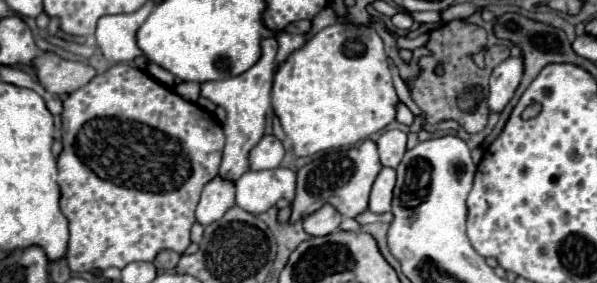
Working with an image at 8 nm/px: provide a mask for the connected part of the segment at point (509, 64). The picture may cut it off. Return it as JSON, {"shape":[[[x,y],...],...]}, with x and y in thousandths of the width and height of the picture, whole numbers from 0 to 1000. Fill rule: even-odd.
{"shape":[[[851,205],[838,233],[827,240],[821,269],[821,339],[817,339],[817,382],[821,396],[841,396],[844,375],[861,339],[861,318],[871,297],[878,254],[874,205]]]}

